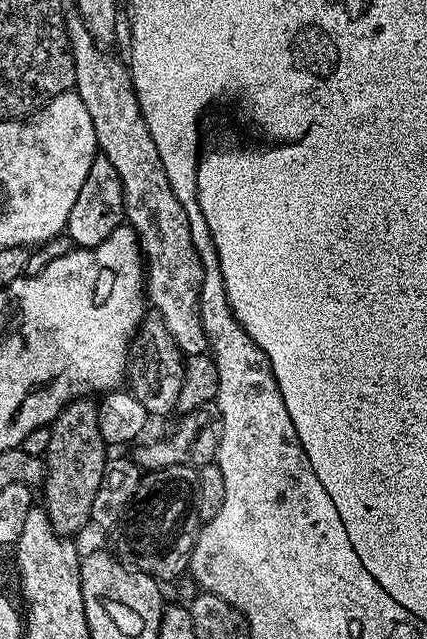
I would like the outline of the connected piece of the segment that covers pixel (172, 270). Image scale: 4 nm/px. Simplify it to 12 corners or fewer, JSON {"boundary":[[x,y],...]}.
{"boundary":[[69,17],[75,93],[122,180],[147,301],[181,355],[210,346],[205,265],[129,67]]}

